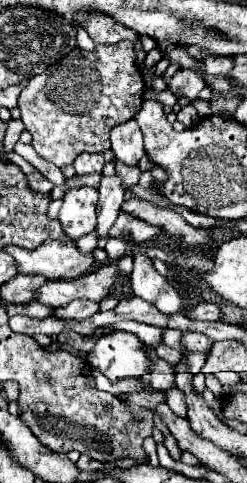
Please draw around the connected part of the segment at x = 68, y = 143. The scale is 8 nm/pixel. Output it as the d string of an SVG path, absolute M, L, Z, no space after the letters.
M129 40L97 44L91 52L75 48L65 60L27 80L19 96L21 120L33 136L31 146L35 152L61 168L73 164L81 152L109 150L111 128L137 114L143 102L143 90L143 74Z

